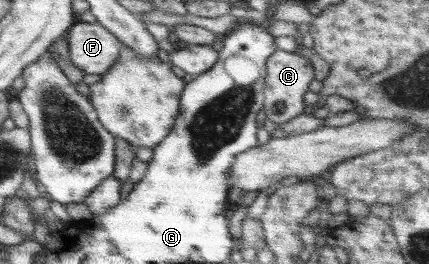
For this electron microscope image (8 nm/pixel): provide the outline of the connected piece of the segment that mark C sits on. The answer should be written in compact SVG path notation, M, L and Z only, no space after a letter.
M277 49L266 61L267 75L264 78L264 108L266 119L275 125L285 125L291 119L299 117L307 109L303 95L307 93L309 83L314 79L313 66L309 58L294 52Z

